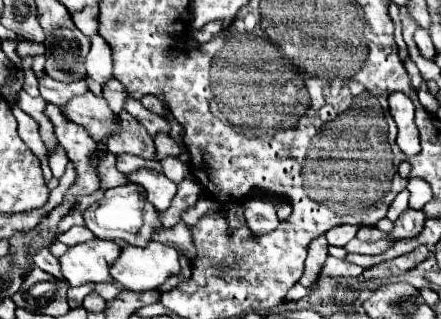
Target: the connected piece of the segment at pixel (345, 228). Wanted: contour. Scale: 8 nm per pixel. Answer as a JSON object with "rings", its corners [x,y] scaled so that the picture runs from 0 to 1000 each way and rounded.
{"rings":[[[766,705],[766,712],[757,712],[757,718],[748,718],[748,724],[739,730],[739,749],[744,749],[748,768],[780,774],[794,749],[807,743],[807,730],[812,730],[816,712],[821,712],[821,705]]]}

